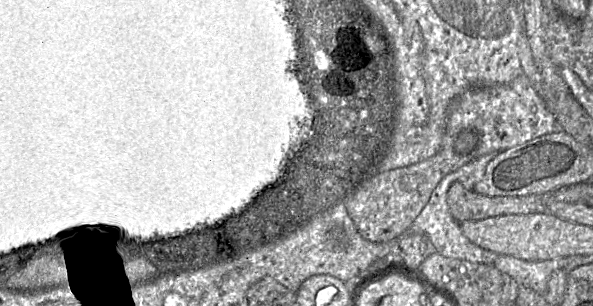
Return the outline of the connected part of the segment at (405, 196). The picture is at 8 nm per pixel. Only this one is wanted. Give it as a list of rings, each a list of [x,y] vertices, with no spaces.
[[[524,74],[519,75],[508,84],[493,86],[493,87],[486,87],[486,88],[469,89],[465,91],[464,93],[462,93],[458,98],[456,98],[449,108],[447,119],[446,119],[445,132],[444,132],[443,140],[442,140],[442,146],[439,152],[435,154],[434,156],[424,161],[421,161],[419,163],[366,177],[366,179],[361,183],[358,189],[356,189],[354,193],[351,196],[347,197],[347,199],[345,200],[345,206],[346,206],[348,215],[353,221],[357,231],[364,239],[371,242],[376,242],[376,243],[389,242],[391,240],[394,240],[398,238],[399,236],[401,236],[410,227],[412,222],[415,220],[415,218],[420,214],[422,209],[427,204],[435,187],[446,175],[456,171],[457,169],[464,166],[465,164],[471,161],[474,161],[486,154],[489,154],[492,152],[503,152],[517,145],[523,144],[525,142],[536,139],[543,135],[556,132],[558,130],[560,129],[557,125],[554,115],[547,108],[545,102],[540,97],[540,95],[538,94],[538,92],[532,85],[529,78]]]

